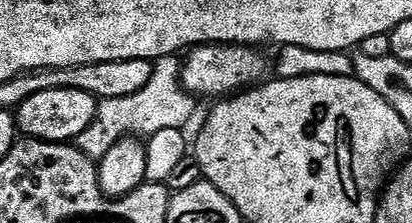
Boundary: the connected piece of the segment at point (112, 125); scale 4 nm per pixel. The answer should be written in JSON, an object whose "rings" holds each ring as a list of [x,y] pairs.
{"rings":[[[178,56],[161,57],[153,64],[153,75],[137,95],[99,101],[93,123],[77,138],[77,148],[92,159],[104,157],[118,141],[126,137],[146,139],[162,129],[183,129],[195,113],[196,98],[183,88],[181,61]]]}

